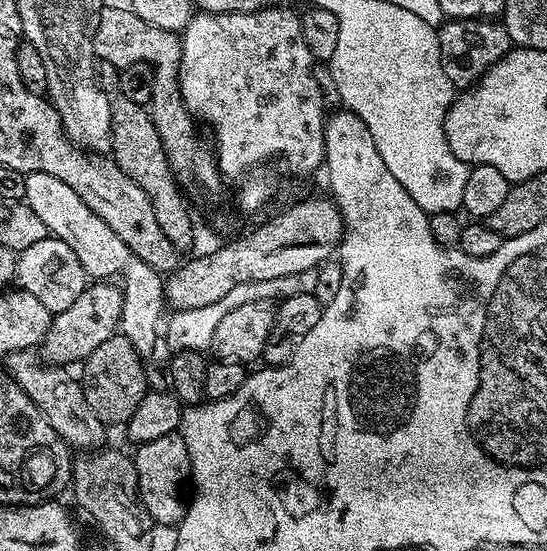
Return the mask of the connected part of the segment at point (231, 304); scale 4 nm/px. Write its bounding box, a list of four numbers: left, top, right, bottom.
[164,270,317,352]

